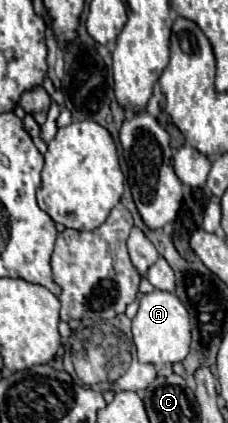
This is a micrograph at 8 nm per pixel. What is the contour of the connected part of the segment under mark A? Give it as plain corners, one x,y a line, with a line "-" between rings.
154,290
144,294
138,302
138,312
132,318
132,338
138,350
140,362
150,362
154,366
182,362
190,348
190,316
178,296
164,290

